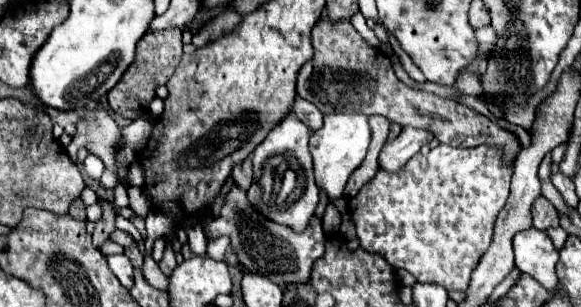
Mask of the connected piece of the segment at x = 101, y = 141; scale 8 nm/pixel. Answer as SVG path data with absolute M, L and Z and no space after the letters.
M90 103L88 113L80 119L78 133L66 148L66 152L76 163L78 149L86 147L90 153L100 157L108 169L116 171L118 183L126 183L128 169L120 171L114 159L118 141L120 141L120 127L112 121L112 117L104 109L100 109L96 103Z

